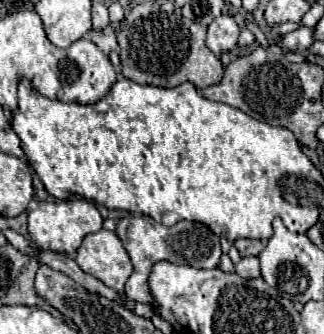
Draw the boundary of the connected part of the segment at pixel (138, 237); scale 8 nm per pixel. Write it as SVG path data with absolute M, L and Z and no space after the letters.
M127 216L117 222L117 236L121 238L127 254L133 262L133 274L129 276L125 284L125 294L137 302L153 304L147 288L147 278L151 272L151 266L159 260L167 260L173 264L189 264L193 268L217 268L221 258L221 246L219 236L213 234L207 226L197 222L177 222L175 226L163 226L155 222L149 216Z

